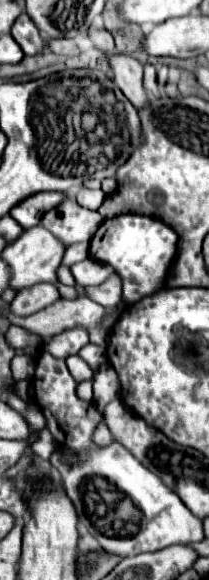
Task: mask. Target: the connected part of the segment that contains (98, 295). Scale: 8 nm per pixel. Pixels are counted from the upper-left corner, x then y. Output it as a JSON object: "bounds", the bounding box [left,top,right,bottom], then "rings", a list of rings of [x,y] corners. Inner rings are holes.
{"bounds":[87,274,121,308],"rings":[[[113,274],[103,284],[89,286],[87,288],[87,296],[93,302],[105,306],[105,308],[115,308],[121,302],[121,280],[119,280],[119,276]]]}

